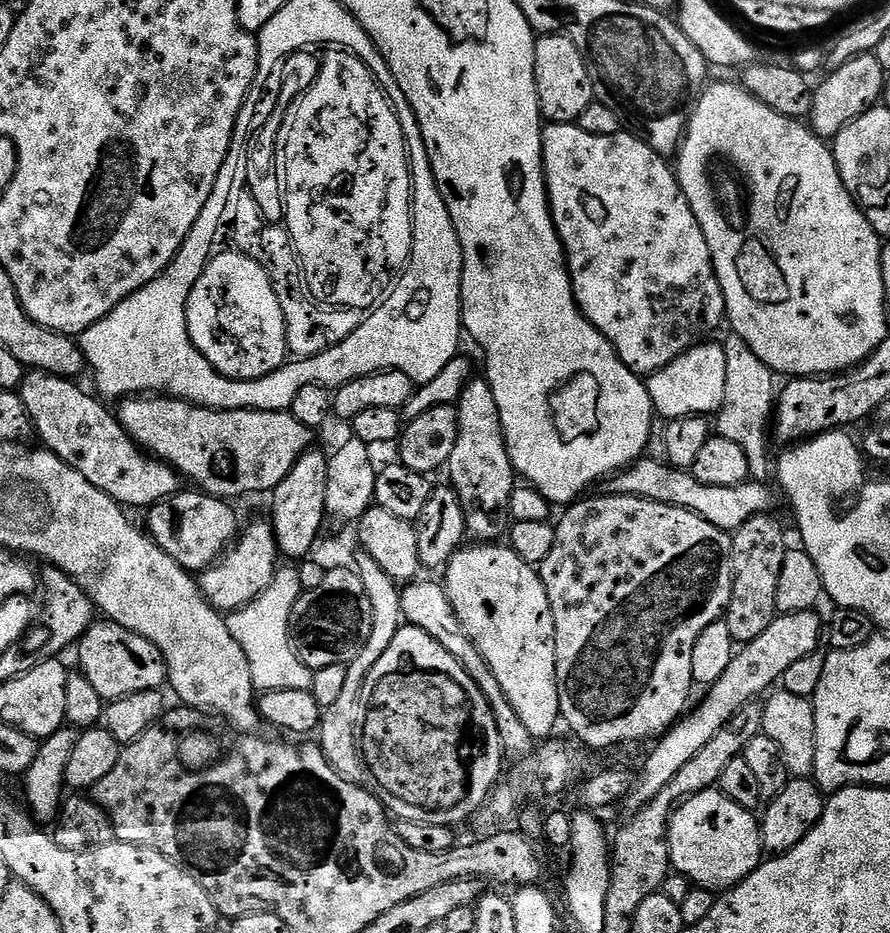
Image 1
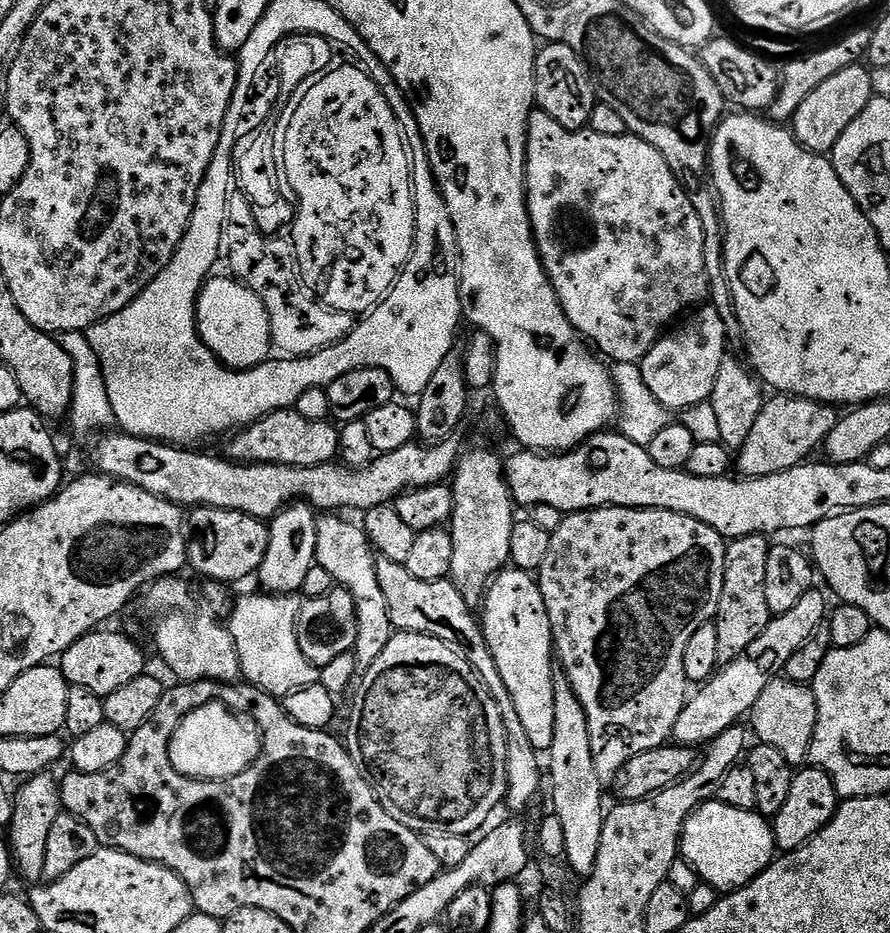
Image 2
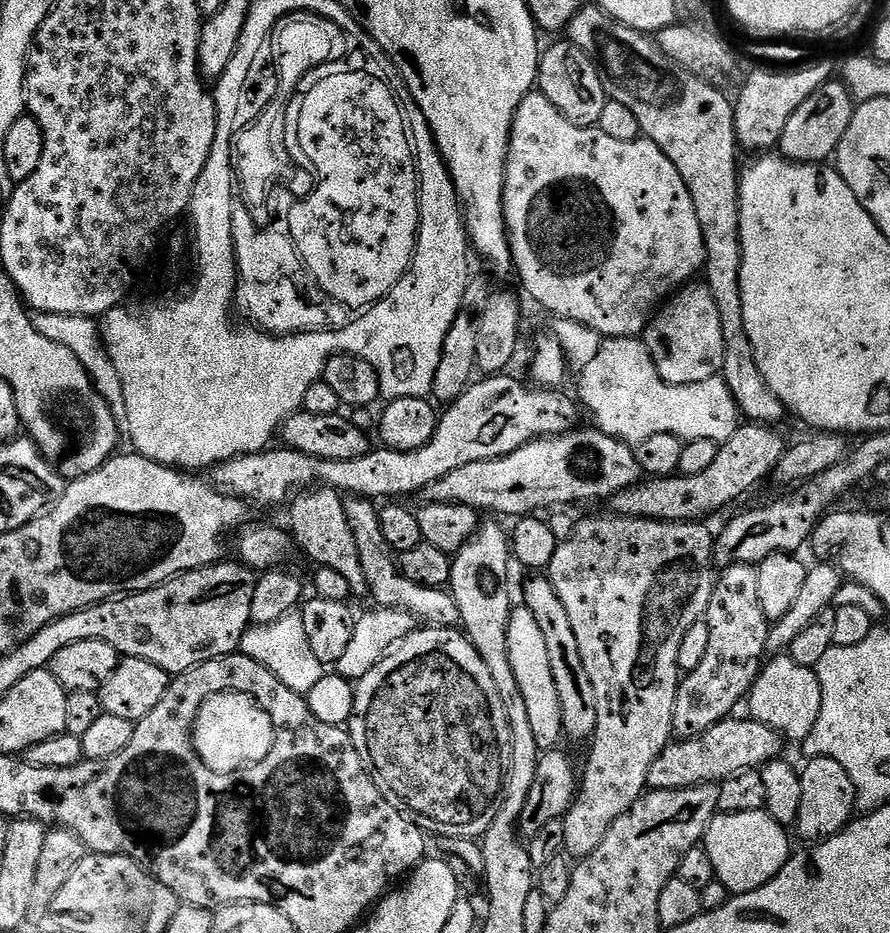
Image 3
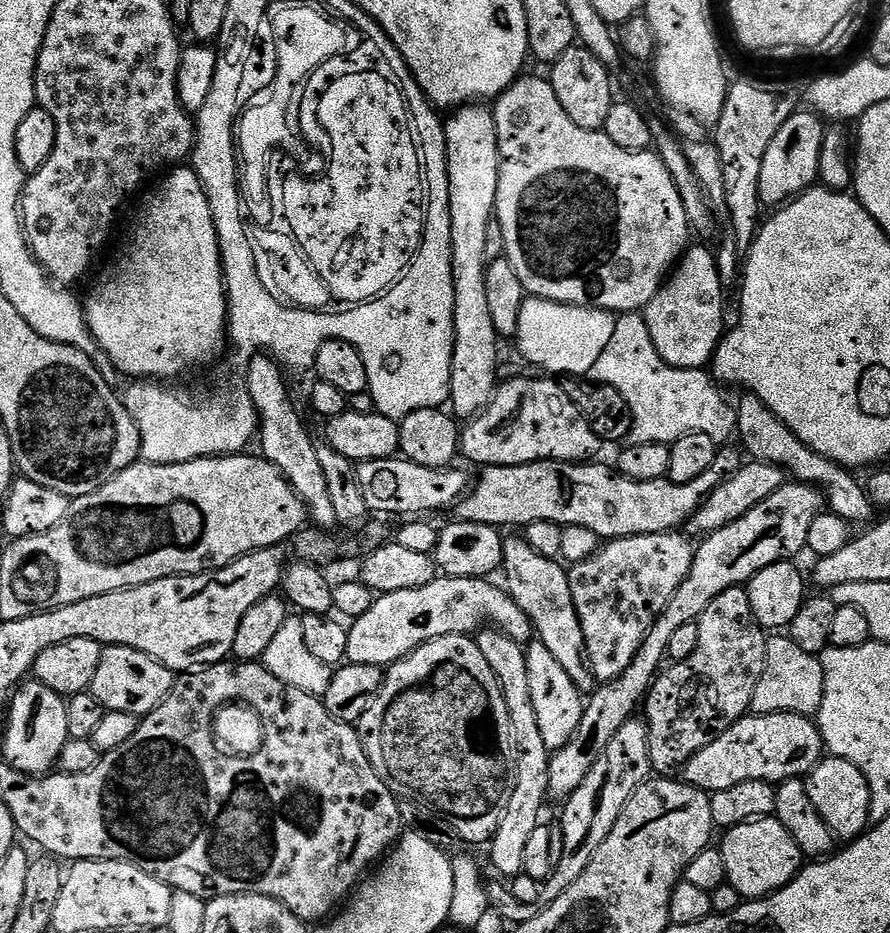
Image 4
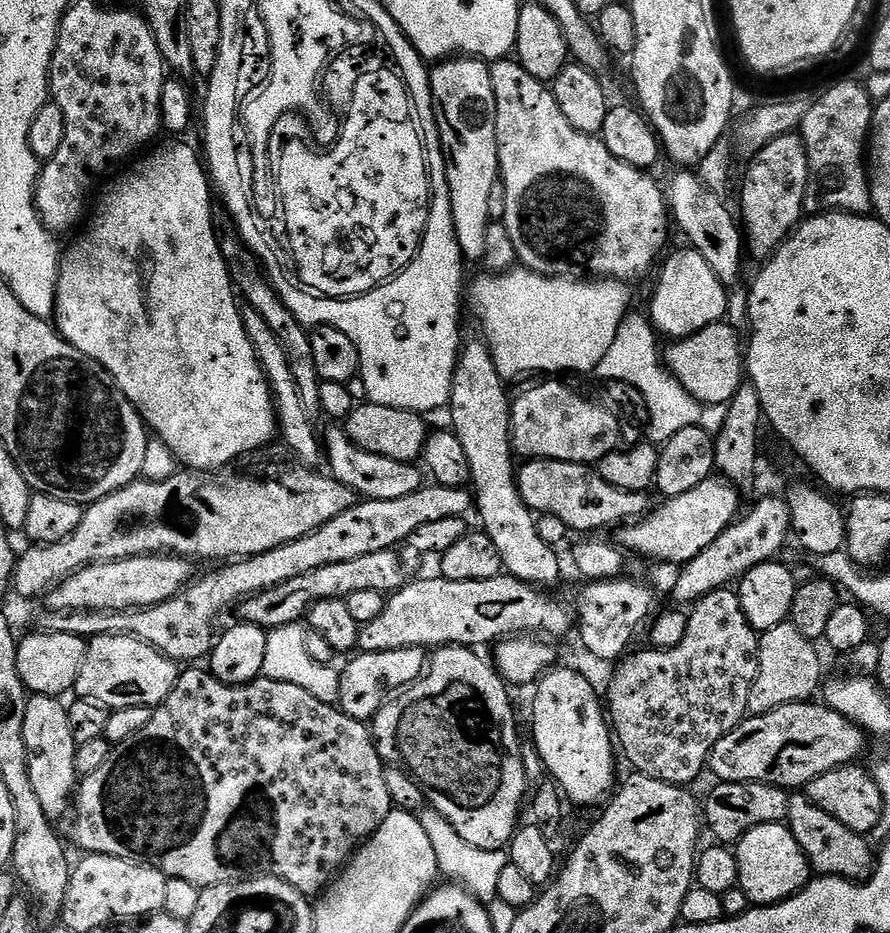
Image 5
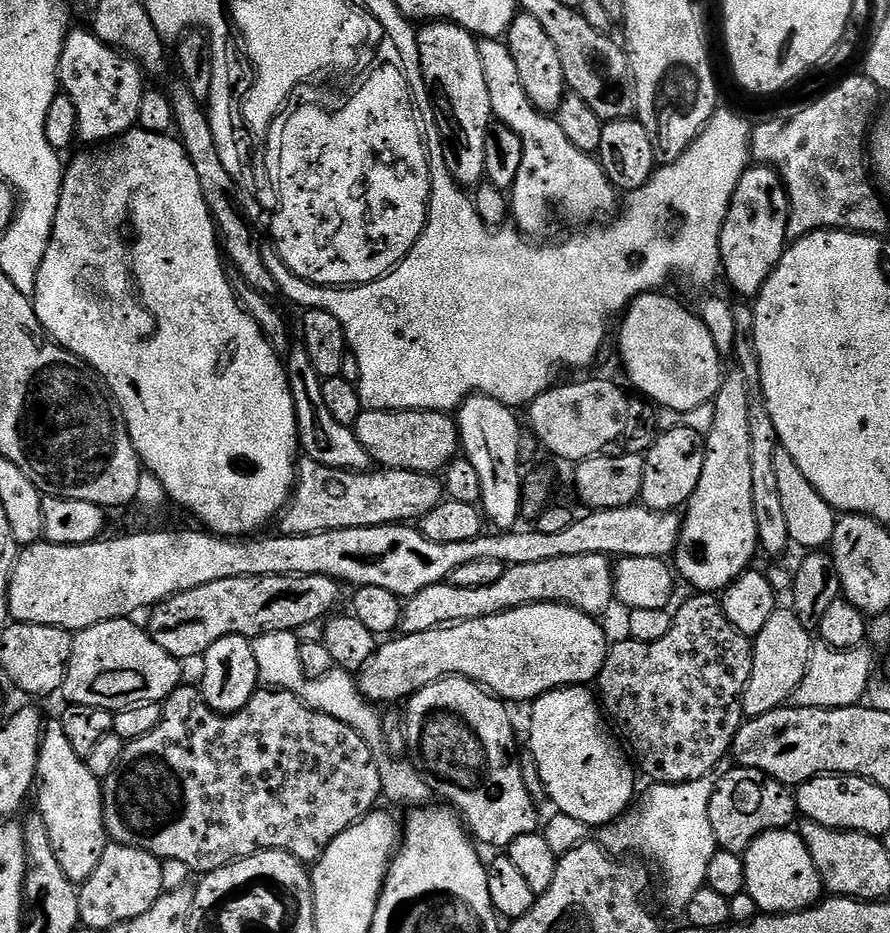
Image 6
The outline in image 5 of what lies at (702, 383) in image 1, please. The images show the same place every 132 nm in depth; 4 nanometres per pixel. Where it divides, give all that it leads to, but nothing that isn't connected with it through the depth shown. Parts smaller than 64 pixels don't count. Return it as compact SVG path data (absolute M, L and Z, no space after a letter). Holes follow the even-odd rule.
M683 246L663 261L660 281L656 284L656 297L652 300L650 323L661 337L672 332L672 312L676 312L676 324L681 333L691 334L711 324L721 323L726 317L728 288L718 280L718 274L710 268L697 249Z

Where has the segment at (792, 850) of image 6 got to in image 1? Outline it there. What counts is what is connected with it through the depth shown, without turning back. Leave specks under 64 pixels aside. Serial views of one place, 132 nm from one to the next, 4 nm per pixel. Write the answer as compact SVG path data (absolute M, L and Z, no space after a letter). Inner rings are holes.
M718 790L690 796L672 813L668 824L668 859L671 867L693 885L727 890L745 880L765 855L760 820Z

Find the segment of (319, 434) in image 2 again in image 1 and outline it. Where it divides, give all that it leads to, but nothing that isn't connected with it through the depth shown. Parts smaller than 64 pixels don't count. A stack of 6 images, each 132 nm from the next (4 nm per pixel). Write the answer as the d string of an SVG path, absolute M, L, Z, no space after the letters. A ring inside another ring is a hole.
M136 394L125 399L119 408L120 425L139 448L170 465L185 481L193 480L197 489L210 496L233 498L251 492L271 493L294 470L298 458L313 447L313 429L302 426L288 410L205 408L167 394Z

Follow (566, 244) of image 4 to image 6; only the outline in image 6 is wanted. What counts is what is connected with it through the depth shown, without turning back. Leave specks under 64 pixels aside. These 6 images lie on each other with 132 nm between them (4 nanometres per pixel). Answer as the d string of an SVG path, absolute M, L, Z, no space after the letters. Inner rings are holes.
M500 38L481 39L478 43L478 54L482 56L482 71L486 74L486 87L490 90L493 117L512 130L522 142L522 164L518 169L517 180L510 189L510 216L514 224L516 220L515 227L528 238L559 237L569 230L580 230L599 221L596 220L599 216L611 217L617 211L618 189L610 182L610 178L606 178L599 159L593 153L583 152L571 145L566 134L562 134L562 126L558 126L555 118L539 112L530 102L530 98L526 98L526 90L522 90L522 78L518 78L518 66L514 63L507 43Z

